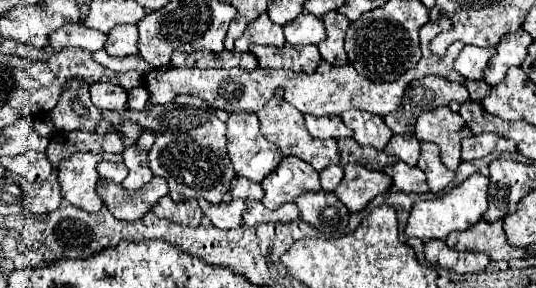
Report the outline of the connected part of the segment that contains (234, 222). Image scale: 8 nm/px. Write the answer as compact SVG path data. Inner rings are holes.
M199 198L199 208L203 210L203 214L211 220L213 226L221 228L221 230L229 230L229 228L237 228L243 224L243 210L245 210L245 200L231 200L229 204L221 202L221 204L211 204L203 198Z

